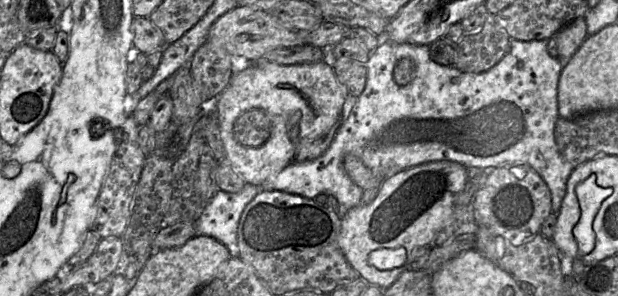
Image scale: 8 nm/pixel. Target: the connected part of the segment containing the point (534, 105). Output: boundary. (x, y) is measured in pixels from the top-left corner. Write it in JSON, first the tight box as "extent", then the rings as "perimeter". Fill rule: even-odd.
{"extent":[195,39,574,257],"perimeter":[[[389,39],[381,40],[375,50],[371,52],[369,60],[367,62],[367,80],[365,88],[361,95],[357,97],[356,103],[349,117],[341,123],[333,141],[331,142],[326,152],[314,160],[309,160],[305,162],[290,162],[282,171],[280,171],[273,178],[271,178],[261,186],[246,183],[244,188],[238,193],[228,193],[219,189],[211,198],[211,200],[207,203],[203,213],[195,222],[195,236],[213,237],[227,247],[231,257],[239,257],[237,230],[240,217],[246,205],[250,201],[252,201],[254,197],[262,190],[278,190],[291,194],[297,194],[308,199],[314,199],[320,193],[330,193],[334,195],[339,202],[339,210],[336,214],[338,214],[341,218],[344,217],[344,215],[350,209],[361,204],[363,194],[363,189],[356,185],[343,169],[343,157],[348,153],[354,154],[358,158],[360,158],[362,162],[373,172],[375,177],[381,178],[389,178],[400,171],[424,163],[438,162],[444,160],[460,163],[466,168],[479,168],[484,170],[490,170],[496,167],[511,166],[512,164],[525,164],[533,168],[543,178],[551,193],[552,213],[558,213],[561,208],[563,198],[566,194],[567,180],[574,167],[561,155],[554,139],[555,123],[559,117],[557,101],[558,81],[563,68],[563,63],[559,59],[553,58],[548,54],[547,42],[548,39],[532,41],[521,41],[511,39],[508,52],[495,66],[485,72],[474,74],[464,72],[454,66],[443,66],[434,62],[429,56],[428,45],[395,43],[390,41]],[[402,58],[413,58],[416,62],[415,78],[406,86],[399,86],[393,80],[394,66]]]}

